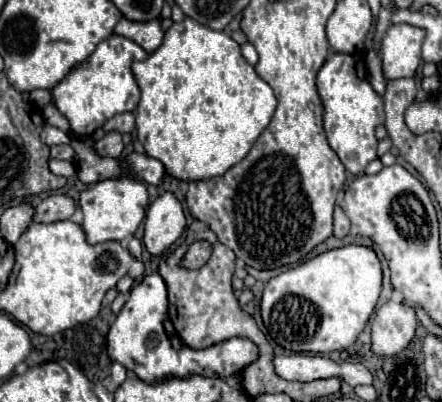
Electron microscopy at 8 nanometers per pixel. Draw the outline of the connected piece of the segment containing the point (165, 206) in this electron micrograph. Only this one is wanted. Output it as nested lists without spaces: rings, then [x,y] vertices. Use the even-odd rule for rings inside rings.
[[[165,192],[149,208],[145,218],[143,244],[151,256],[161,256],[185,230],[185,214],[179,200]]]

